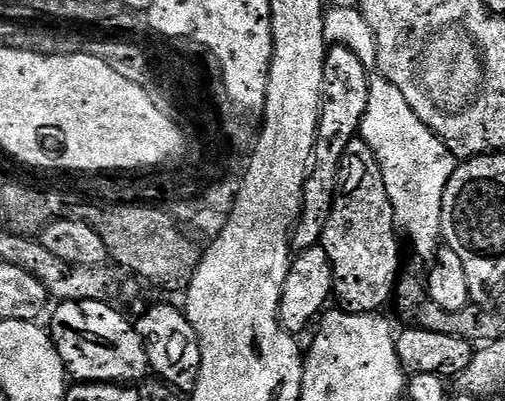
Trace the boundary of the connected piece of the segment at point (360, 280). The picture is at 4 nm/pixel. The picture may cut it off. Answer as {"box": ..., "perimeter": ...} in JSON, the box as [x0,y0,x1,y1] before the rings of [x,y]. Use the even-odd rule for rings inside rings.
{"box":[321,135,400,314],"perimeter":[[[356,135],[349,143],[349,147],[345,147],[345,155],[343,156],[343,164],[339,174],[339,188],[335,190],[335,202],[331,208],[329,219],[325,223],[325,231],[323,232],[323,240],[321,242],[325,255],[329,255],[329,263],[333,271],[333,297],[337,302],[338,308],[349,313],[374,313],[378,314],[383,304],[390,302],[393,297],[393,290],[397,284],[397,278],[400,276],[399,270],[399,241],[400,234],[397,232],[395,223],[395,212],[393,211],[393,203],[389,199],[389,191],[385,191],[385,179],[381,175],[381,167],[377,163],[377,159],[373,155],[373,151],[369,147],[369,143],[365,143],[362,136]]]}

